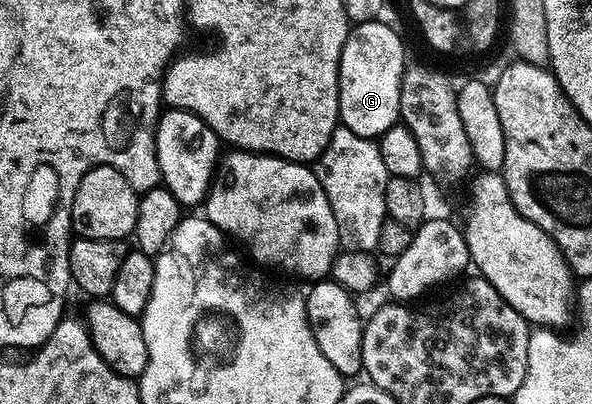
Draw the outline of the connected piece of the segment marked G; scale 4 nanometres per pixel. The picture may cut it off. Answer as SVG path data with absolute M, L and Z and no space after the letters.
M383 21L355 23L344 41L338 70L338 117L345 130L365 139L377 140L399 122L400 89L405 73L406 47L402 39Z

